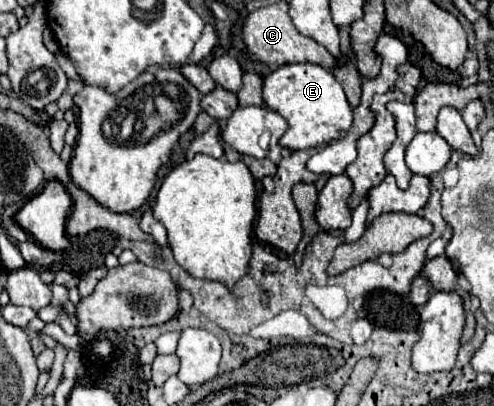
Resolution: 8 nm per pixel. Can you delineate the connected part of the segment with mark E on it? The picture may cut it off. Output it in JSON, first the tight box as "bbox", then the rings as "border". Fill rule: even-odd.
{"bbox":[263,63,353,151],"border":[[[295,63],[275,69],[263,81],[263,101],[269,109],[287,119],[287,131],[279,139],[279,145],[291,151],[311,149],[333,139],[341,139],[353,123],[353,111],[345,99],[343,87],[335,81],[331,71],[313,63]]]}

